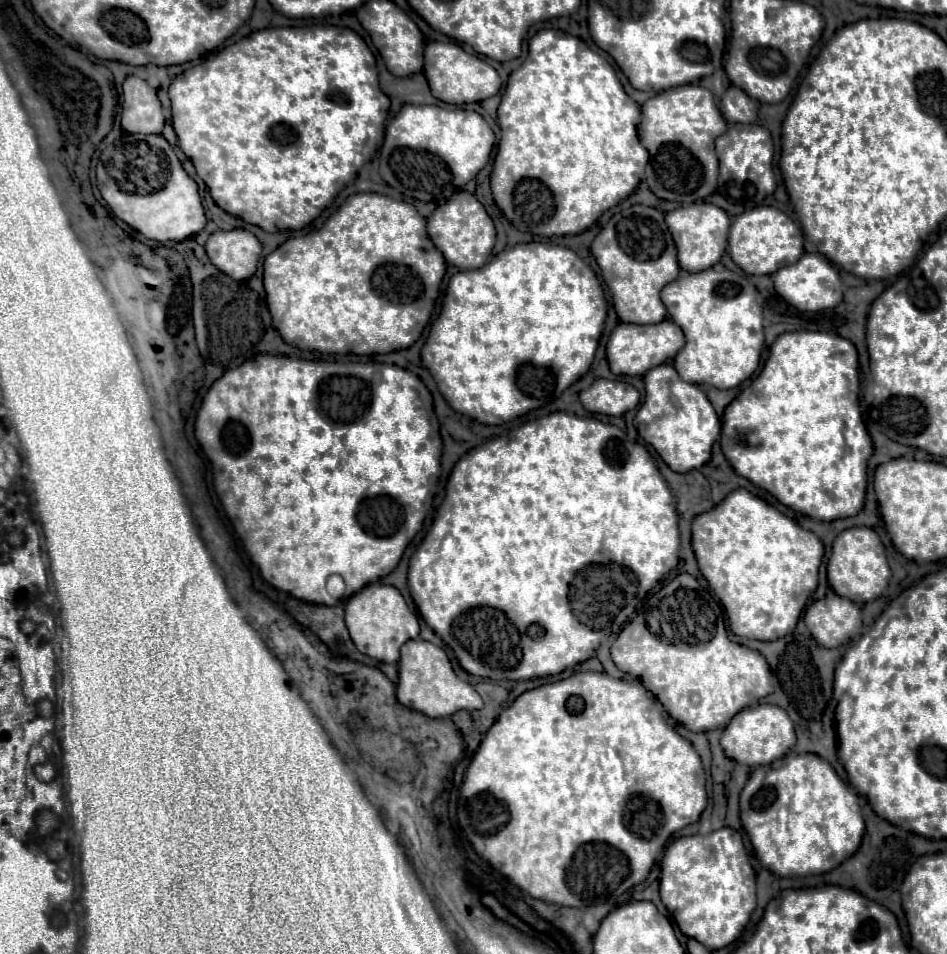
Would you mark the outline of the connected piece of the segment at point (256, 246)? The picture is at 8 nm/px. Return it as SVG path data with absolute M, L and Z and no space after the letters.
M219 230L209 236L205 250L215 268L235 280L247 280L257 270L261 242L249 230Z

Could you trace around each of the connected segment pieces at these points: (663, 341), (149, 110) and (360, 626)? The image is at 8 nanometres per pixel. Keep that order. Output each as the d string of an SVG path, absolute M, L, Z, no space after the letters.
M663 320L653 326L637 326L637 324L621 322L613 330L613 334L607 342L609 368L613 374L621 374L621 376L643 376L647 370L651 370L659 364L665 364L667 360L673 360L675 354L683 348L683 344L685 344L683 332L671 320Z
M129 76L123 82L123 130L129 134L161 134L163 124L163 106L157 92L145 80Z
M369 584L361 592L353 594L345 604L345 624L357 650L379 662L397 662L399 648L407 640L419 638L417 618L409 612L399 590L385 584Z

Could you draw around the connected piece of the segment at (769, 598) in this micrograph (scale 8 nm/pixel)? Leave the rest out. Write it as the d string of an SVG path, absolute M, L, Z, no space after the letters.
M739 488L727 494L713 510L693 520L691 544L701 574L725 606L733 634L753 640L779 640L795 630L803 608L817 588L817 570L823 560L823 544L813 532L801 528L745 488Z

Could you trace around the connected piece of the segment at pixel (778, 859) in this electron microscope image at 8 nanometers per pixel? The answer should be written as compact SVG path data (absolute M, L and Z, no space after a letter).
M787 754L775 764L755 768L741 790L739 804L741 824L751 838L755 856L777 876L809 876L829 872L855 854L865 833L857 792L849 788L837 776L833 766L817 754Z

